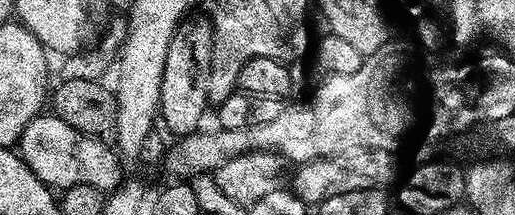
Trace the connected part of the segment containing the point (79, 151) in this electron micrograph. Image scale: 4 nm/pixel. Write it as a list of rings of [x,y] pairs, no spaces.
[[[40,115],[31,120],[18,139],[17,152],[33,175],[55,191],[78,185],[114,191],[124,180],[123,169],[119,166],[121,158],[106,140],[85,135],[54,115]]]

